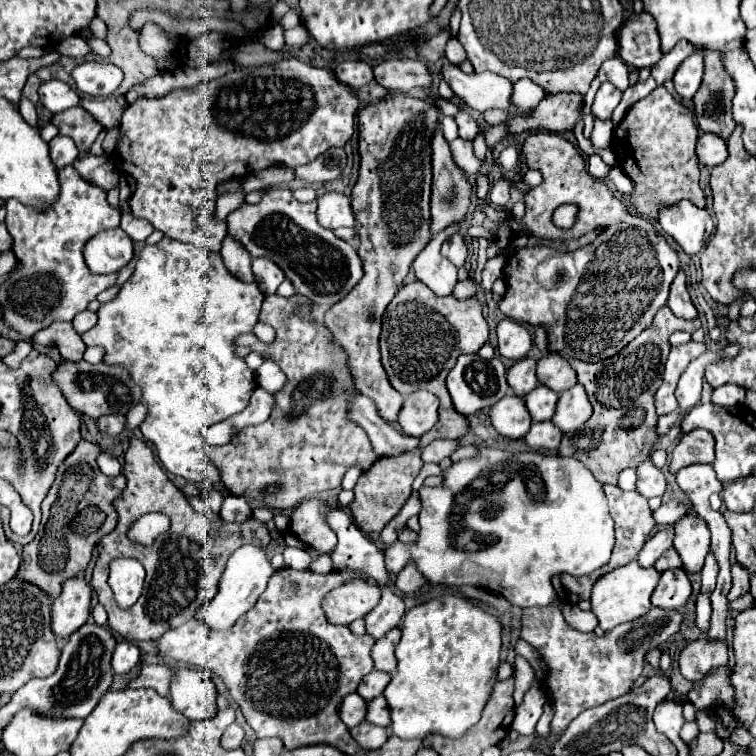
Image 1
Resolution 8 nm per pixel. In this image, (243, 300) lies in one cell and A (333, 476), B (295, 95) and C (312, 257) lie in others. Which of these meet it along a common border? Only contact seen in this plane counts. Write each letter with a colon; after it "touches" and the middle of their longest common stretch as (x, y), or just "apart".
A: touches (212, 462)
B: touches (192, 243)
C: apart

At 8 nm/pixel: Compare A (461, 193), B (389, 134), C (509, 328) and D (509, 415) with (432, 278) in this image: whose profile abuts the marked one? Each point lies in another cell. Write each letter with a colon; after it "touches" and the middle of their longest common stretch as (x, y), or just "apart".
A: touches (445, 227)
B: touches (421, 251)
C: apart
D: apart

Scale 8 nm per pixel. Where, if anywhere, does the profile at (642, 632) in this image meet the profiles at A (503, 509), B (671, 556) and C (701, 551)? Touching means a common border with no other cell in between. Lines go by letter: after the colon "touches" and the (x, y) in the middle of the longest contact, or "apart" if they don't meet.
A: touches (540, 606)
B: apart
C: apart

